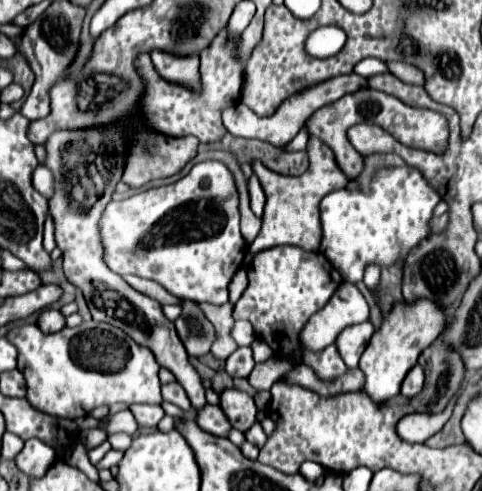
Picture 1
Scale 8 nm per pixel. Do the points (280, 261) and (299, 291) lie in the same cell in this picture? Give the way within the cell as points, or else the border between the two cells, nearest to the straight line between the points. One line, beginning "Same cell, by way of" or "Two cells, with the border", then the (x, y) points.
Same cell, by way of (293, 291)

